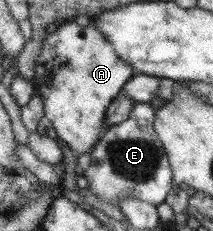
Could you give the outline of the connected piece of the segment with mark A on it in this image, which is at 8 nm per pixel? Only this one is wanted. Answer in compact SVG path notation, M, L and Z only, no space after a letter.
M74 20L61 23L57 25L55 31L44 35L44 39L40 41L40 51L34 57L33 71L32 82L35 85L36 94L39 94L42 99L46 120L52 124L56 137L60 138L76 155L90 154L94 143L104 132L106 108L119 94L124 83L134 75L134 71L116 56L112 45L104 39L104 35L96 27L92 24L81 26Z

